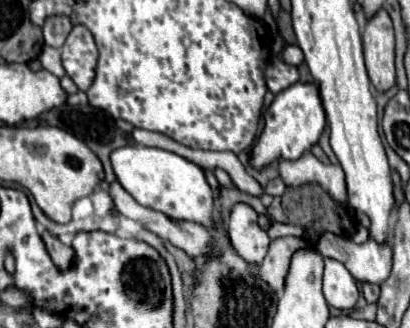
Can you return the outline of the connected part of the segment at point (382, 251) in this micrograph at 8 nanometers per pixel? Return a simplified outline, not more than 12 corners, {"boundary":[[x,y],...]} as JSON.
{"boundary":[[323,234],[317,250],[355,280],[381,284],[393,262],[389,242]]}

